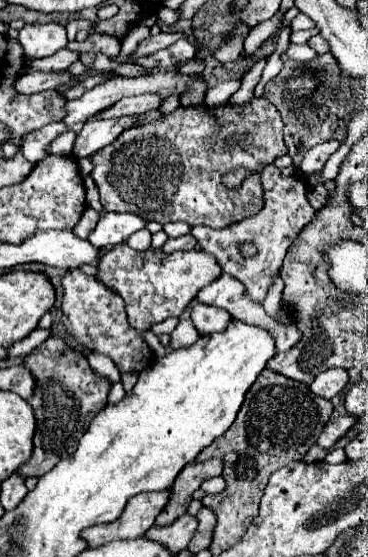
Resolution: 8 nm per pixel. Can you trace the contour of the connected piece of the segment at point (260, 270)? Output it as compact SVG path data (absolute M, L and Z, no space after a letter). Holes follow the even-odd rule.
M268 163L262 167L260 183L264 189L264 207L258 211L258 215L232 223L224 229L196 225L192 227L190 233L198 241L198 247L214 255L222 271L238 279L246 287L250 299L262 305L268 295L270 285L280 275L280 267L282 267L288 247L292 245L300 229L308 225L308 221L312 221L312 217L316 215L316 209L312 209L312 205L306 199L306 183L298 177L282 177L280 169L274 163ZM244 243L252 243L258 249L258 253L252 257L244 257L242 255Z

